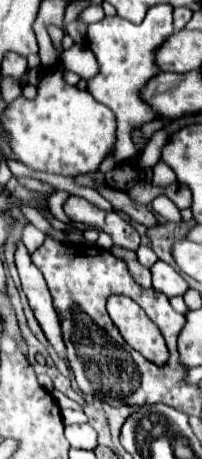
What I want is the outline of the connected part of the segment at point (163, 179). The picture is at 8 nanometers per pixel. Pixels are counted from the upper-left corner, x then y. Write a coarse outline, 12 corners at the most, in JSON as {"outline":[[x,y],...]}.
{"outline":[[160,160],[153,167],[151,184],[170,187],[172,169]]}

